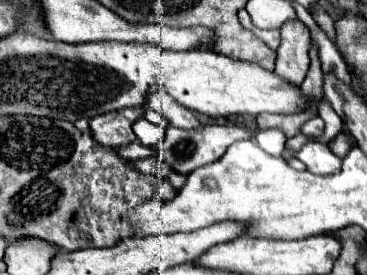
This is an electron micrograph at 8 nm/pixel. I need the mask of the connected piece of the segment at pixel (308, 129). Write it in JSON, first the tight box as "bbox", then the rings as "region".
{"bbox":[301,116,323,138],"region":[[[315,116],[315,118],[307,120],[307,122],[301,126],[301,132],[303,132],[305,136],[319,138],[321,132],[323,132],[323,120],[321,120],[321,116]]]}

